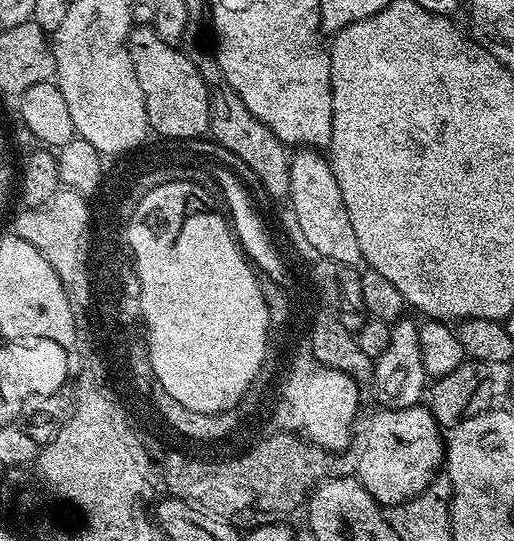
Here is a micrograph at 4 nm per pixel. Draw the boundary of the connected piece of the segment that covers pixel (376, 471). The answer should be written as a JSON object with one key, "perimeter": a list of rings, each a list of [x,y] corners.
{"perimeter":[[[422,403],[408,408],[380,407],[378,411],[367,428],[363,444],[361,440],[357,479],[380,506],[404,504],[409,498],[421,494],[444,467],[445,436],[430,407]]]}

